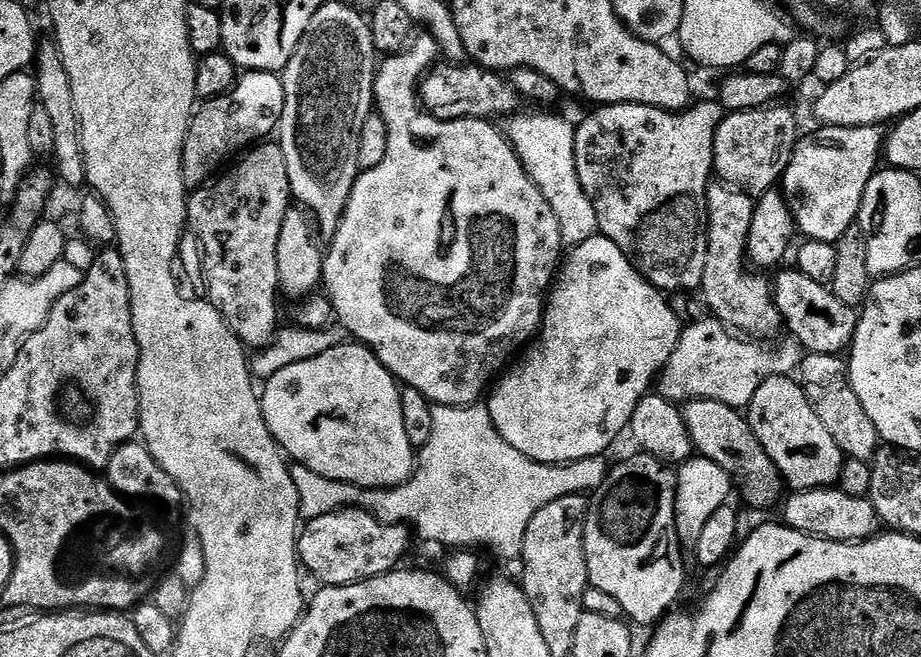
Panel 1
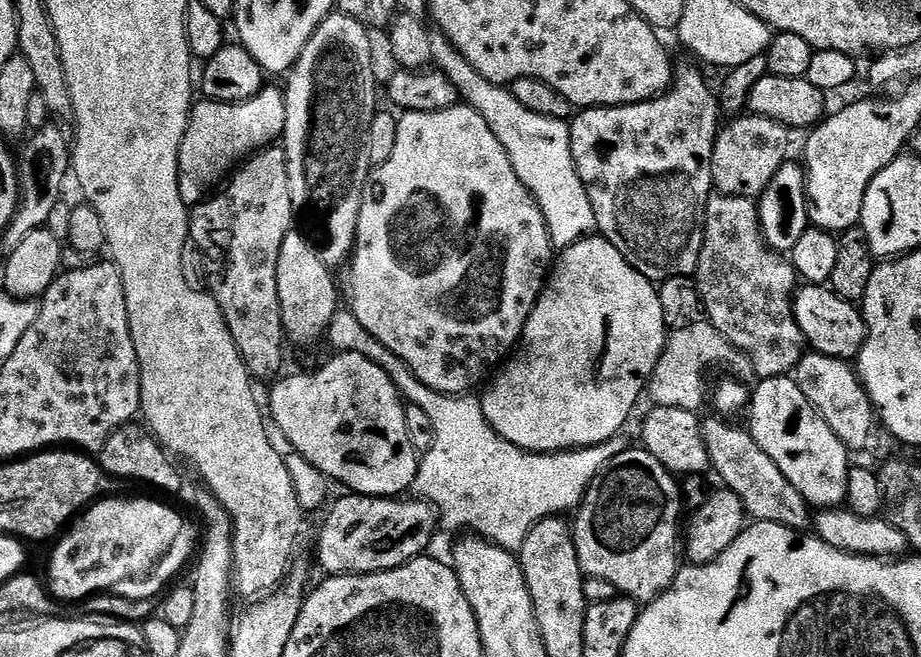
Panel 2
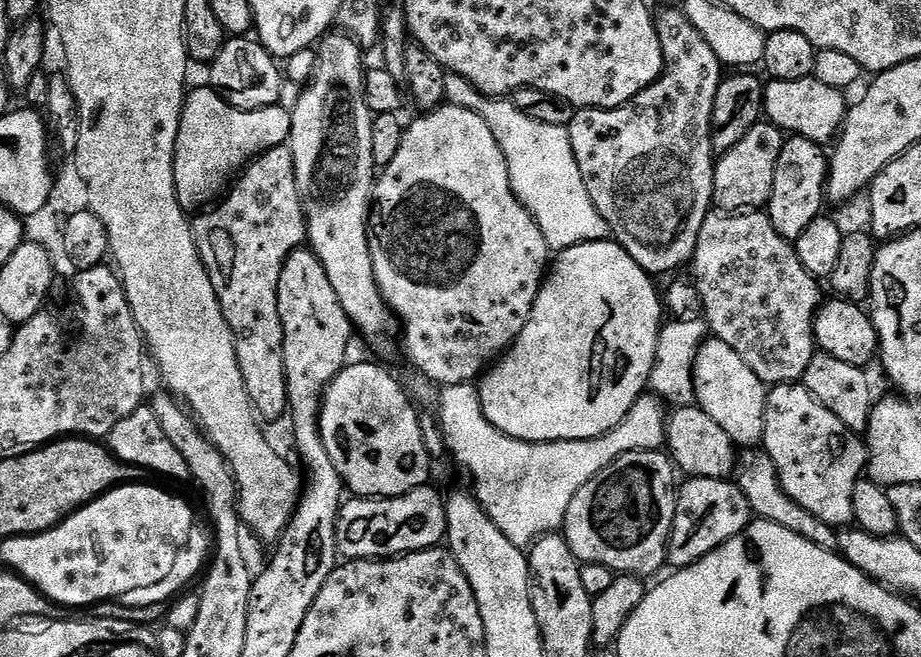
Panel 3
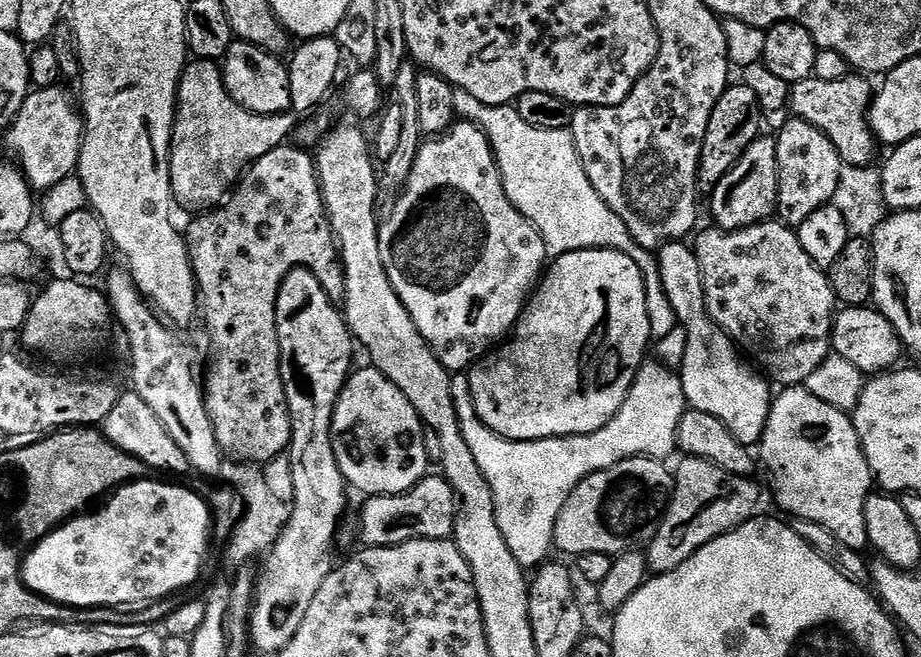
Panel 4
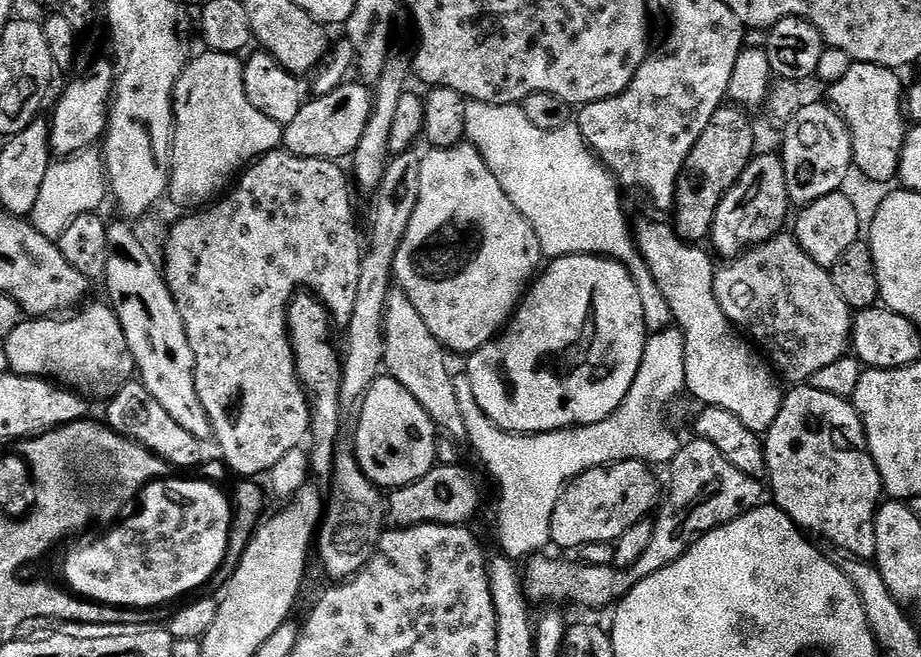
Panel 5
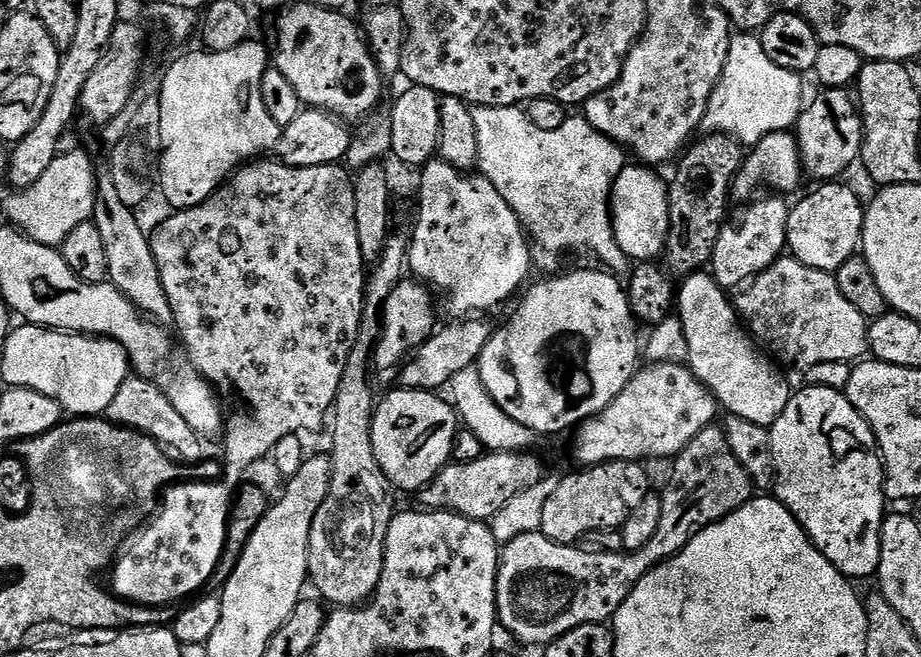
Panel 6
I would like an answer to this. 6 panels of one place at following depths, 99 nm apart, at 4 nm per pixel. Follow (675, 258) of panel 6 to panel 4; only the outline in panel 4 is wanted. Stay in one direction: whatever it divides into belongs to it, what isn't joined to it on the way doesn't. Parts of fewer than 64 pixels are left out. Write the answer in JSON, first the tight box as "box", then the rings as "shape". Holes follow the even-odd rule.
{"box":[698,82,762,190],"shape":[[[741,82],[733,83],[718,98],[714,114],[710,114],[710,126],[706,126],[706,138],[702,142],[702,154],[698,166],[698,184],[701,189],[711,190],[726,178],[726,174],[746,154],[746,146],[762,135],[762,121],[758,97],[749,86]]]}

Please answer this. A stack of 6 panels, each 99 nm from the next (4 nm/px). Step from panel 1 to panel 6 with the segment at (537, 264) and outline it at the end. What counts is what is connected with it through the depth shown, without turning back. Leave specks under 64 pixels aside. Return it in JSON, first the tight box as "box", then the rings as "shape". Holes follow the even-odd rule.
{"box":[407,158,532,318],"shape":[[[434,158],[429,164],[423,165],[419,200],[416,229],[410,232],[407,267],[411,275],[429,289],[437,293],[445,292],[444,300],[452,315],[449,317],[468,318],[473,314],[488,314],[484,312],[506,303],[516,291],[519,293],[525,287],[524,279],[532,268],[532,252],[528,249],[530,240],[525,225],[520,223],[506,198],[494,190],[487,178],[460,172],[445,160]]]}

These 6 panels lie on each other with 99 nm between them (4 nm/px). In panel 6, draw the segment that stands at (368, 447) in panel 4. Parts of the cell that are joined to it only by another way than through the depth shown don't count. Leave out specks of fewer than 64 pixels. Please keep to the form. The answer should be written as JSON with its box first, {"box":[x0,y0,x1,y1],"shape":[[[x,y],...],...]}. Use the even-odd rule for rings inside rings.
{"box":[372,386,458,494],"shape":[[[403,386],[397,389],[375,405],[372,417],[374,454],[393,489],[416,494],[453,459],[458,417],[455,407],[435,391]]]}

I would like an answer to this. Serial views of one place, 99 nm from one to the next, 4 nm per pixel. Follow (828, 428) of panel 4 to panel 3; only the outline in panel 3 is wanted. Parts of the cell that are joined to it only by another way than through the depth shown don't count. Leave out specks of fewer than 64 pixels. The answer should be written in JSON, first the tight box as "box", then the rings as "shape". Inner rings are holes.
{"box":[762,383,868,530],"shape":[[[803,383],[777,384],[767,393],[765,403],[765,428],[762,441],[763,451],[774,462],[780,485],[802,510],[810,510],[814,518],[822,518],[831,528],[840,530],[854,521],[854,486],[868,467],[868,450],[865,441],[851,432],[835,416],[826,410],[805,390]]]}

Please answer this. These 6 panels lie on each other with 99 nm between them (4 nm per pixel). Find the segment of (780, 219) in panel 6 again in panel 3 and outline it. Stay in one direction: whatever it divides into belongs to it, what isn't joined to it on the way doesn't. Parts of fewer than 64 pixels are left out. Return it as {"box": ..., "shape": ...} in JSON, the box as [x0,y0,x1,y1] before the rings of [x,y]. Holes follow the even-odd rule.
{"box":[712,122,785,214],"shape":[[[761,122],[729,152],[723,153],[715,161],[712,191],[715,207],[729,214],[763,209],[772,193],[774,166],[778,166],[778,154],[782,154],[785,139],[785,133],[773,124]]]}

